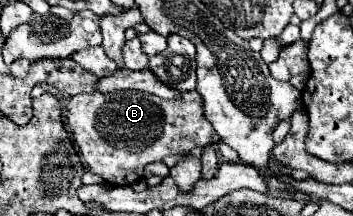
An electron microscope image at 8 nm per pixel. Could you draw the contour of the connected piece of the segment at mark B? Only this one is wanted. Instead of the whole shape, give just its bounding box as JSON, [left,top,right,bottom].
[68,90,220,186]

